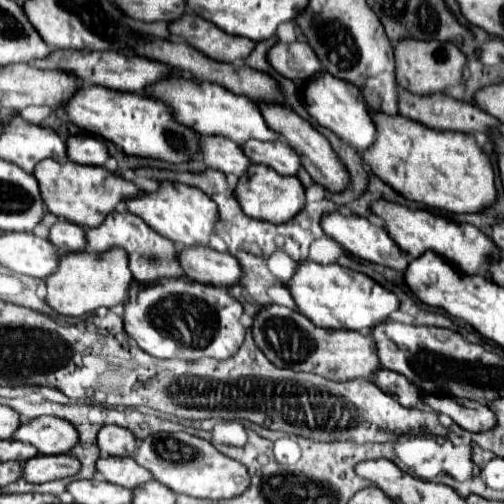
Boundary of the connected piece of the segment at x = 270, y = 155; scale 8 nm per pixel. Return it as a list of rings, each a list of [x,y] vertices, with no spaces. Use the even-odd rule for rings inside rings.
[[[244,142],[244,154],[256,164],[266,164],[282,176],[294,176],[300,168],[298,154],[286,142]]]

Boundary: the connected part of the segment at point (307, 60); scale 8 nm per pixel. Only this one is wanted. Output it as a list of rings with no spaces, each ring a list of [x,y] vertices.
[[[296,40],[290,44],[278,42],[268,50],[266,58],[278,74],[298,84],[310,80],[322,68],[320,60],[316,58],[306,40]]]

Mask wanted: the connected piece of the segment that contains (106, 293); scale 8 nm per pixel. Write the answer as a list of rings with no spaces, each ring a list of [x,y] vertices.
[[[106,250],[104,254],[60,254],[60,266],[56,274],[50,274],[46,280],[46,304],[52,306],[58,314],[64,316],[82,316],[94,314],[100,306],[112,308],[120,306],[128,298],[128,286],[132,282],[132,274],[128,270],[128,256],[124,250]]]

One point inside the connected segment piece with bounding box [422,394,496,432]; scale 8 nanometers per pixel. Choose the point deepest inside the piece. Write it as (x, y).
(473, 416)

